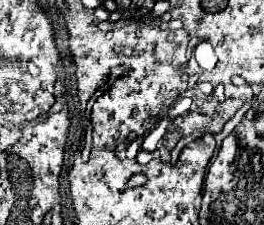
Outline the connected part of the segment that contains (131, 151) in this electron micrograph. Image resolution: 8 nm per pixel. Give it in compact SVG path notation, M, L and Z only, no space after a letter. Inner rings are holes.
M131 133L128 136L128 139L126 142L129 144L126 148L126 158L127 159L135 159L135 156L138 154L138 152L141 151L141 144L143 142L145 135L137 135L135 133ZM138 136L142 136L142 141L138 142Z

